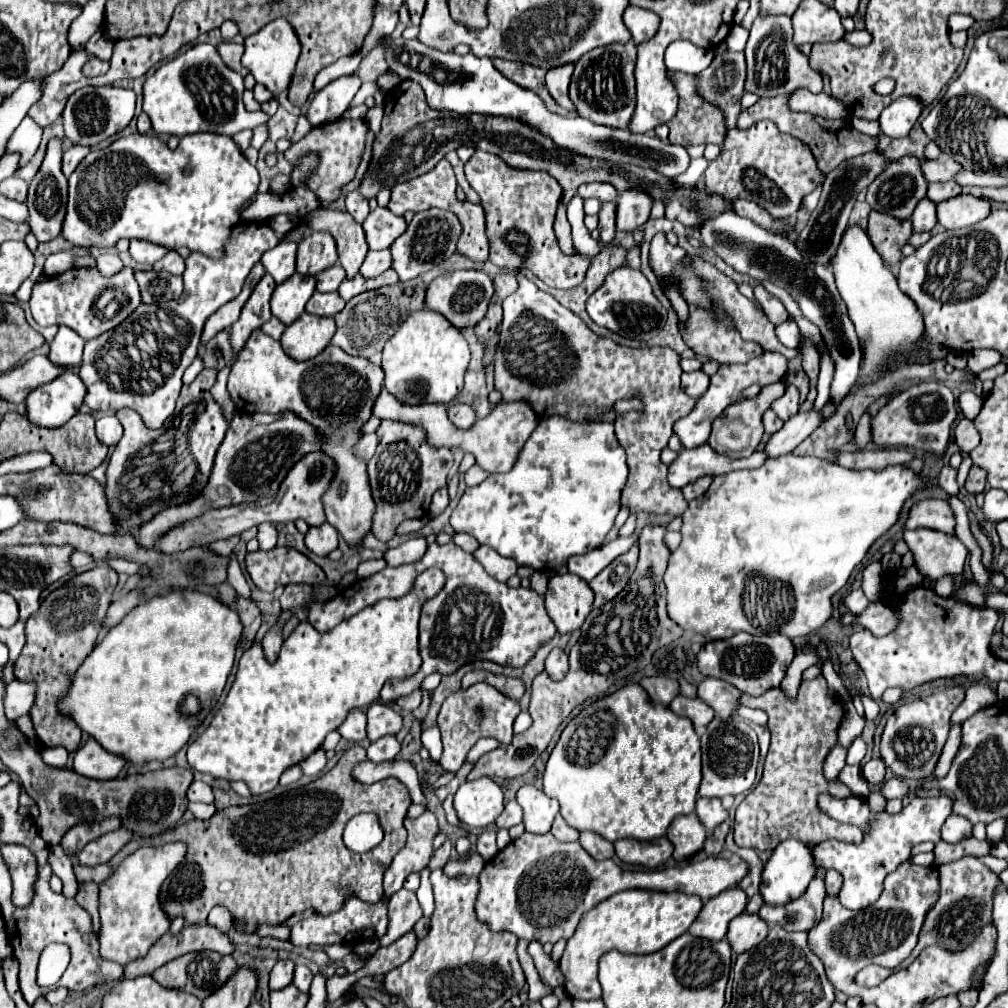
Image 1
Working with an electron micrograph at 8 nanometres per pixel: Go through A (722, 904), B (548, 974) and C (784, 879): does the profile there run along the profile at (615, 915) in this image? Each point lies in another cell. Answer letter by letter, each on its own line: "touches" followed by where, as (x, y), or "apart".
A: touches (696, 917)
B: touches (561, 973)
C: apart

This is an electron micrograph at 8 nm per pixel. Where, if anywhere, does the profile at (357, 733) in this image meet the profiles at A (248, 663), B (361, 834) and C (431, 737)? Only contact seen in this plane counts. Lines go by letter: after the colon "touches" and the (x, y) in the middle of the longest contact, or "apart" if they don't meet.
A: touches (347, 715)
B: apart
C: apart

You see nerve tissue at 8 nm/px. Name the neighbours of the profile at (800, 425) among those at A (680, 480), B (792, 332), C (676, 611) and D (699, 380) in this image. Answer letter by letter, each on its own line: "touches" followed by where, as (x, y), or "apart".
A: touches (763, 452)
B: apart
C: touches (778, 457)
D: apart

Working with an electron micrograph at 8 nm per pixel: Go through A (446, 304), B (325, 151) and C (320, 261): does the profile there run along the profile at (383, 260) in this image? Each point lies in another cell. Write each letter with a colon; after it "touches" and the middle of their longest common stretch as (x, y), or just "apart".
A: apart
B: apart
C: apart

